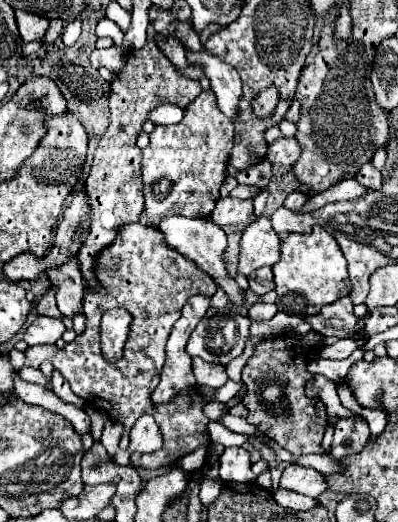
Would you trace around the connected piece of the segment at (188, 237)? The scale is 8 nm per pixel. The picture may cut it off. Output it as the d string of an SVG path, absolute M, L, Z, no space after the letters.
M164 216L158 222L158 230L164 234L164 242L168 244L168 248L174 248L176 252L180 252L182 256L186 256L186 260L194 262L202 272L208 272L208 276L214 280L214 284L226 292L226 298L232 306L240 308L246 302L246 294L244 290L236 284L236 280L228 274L226 264L224 264L224 250L226 250L226 232L212 224L210 220L202 220L202 218L186 218L186 216Z

